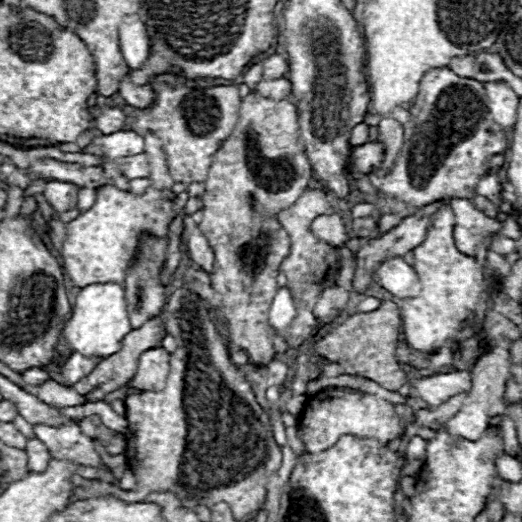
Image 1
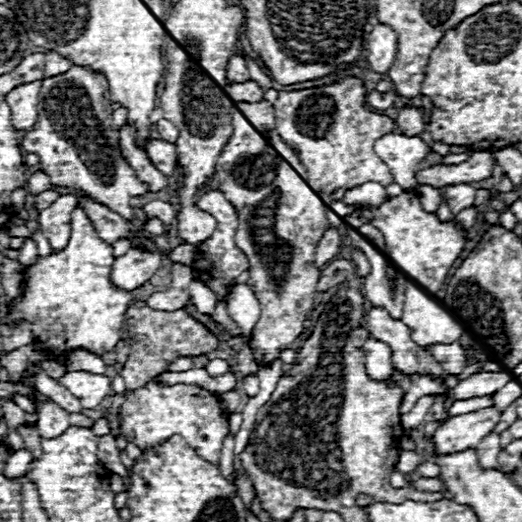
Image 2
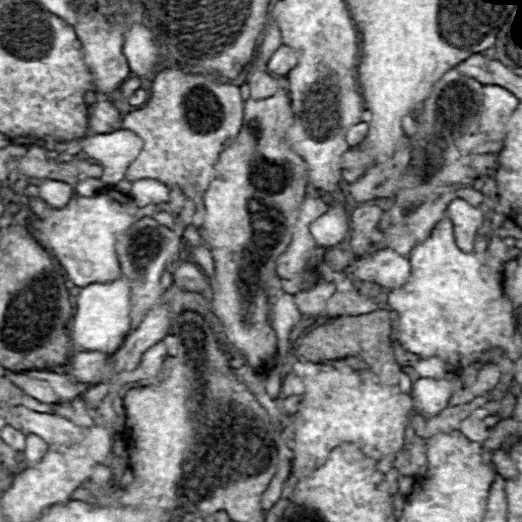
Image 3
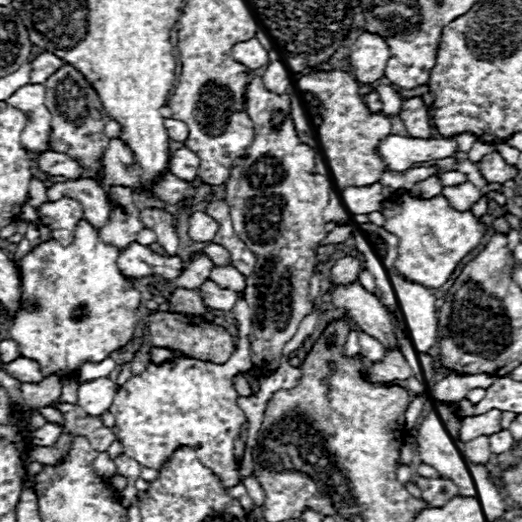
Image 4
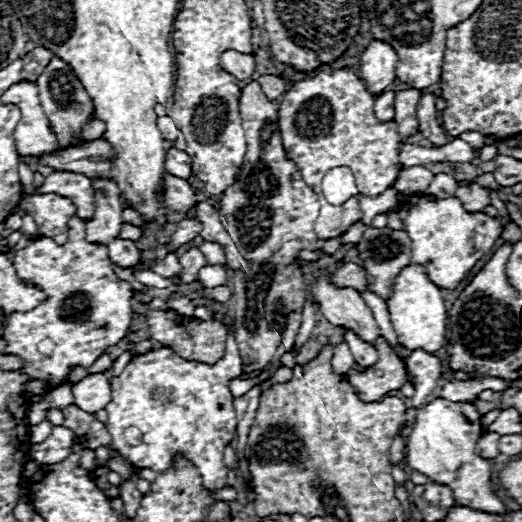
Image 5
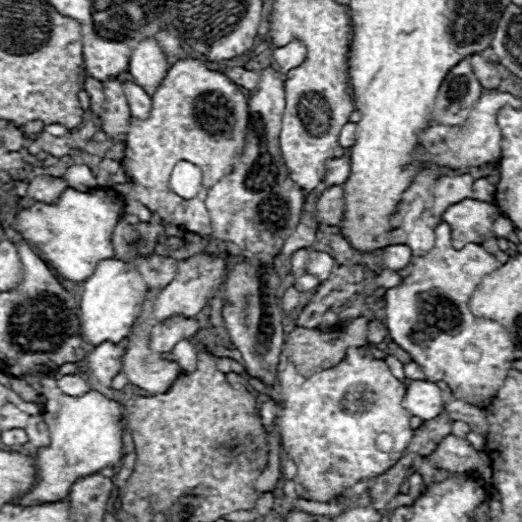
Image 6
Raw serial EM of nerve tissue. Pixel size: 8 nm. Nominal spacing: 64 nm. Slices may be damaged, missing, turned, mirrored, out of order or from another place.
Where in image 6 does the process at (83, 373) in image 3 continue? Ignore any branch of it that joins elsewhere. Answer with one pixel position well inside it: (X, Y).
(107, 361)

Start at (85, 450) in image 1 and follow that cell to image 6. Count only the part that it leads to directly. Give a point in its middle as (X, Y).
(8, 418)

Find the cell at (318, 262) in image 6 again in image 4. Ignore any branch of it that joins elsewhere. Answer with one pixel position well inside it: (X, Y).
(195, 274)

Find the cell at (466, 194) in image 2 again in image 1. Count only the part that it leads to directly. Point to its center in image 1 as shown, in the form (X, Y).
(62, 196)

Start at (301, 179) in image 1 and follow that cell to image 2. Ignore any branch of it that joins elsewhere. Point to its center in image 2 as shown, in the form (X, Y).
(265, 170)

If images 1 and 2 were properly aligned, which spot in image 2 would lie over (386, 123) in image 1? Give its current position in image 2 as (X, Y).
(139, 119)

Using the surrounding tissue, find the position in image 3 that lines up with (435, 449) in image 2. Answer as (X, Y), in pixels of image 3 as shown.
(89, 451)

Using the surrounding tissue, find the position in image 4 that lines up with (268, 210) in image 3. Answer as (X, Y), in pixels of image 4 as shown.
(263, 206)

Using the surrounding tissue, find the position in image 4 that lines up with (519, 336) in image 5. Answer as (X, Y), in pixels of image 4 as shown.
(509, 333)

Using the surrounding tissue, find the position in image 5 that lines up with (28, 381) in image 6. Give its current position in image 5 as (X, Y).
(496, 387)

